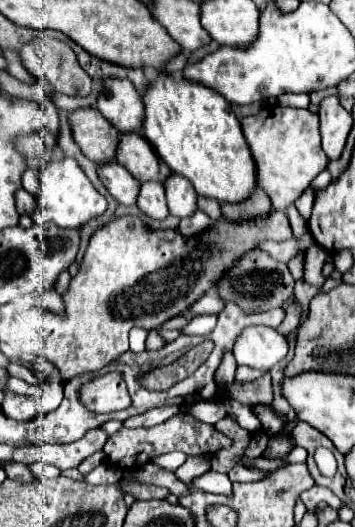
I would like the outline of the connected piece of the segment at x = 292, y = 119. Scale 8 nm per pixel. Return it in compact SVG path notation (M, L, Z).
M272 106L262 108L254 116L246 116L242 120L242 132L248 142L248 148L252 152L254 164L256 164L256 184L262 188L274 206L274 210L286 210L286 206L294 204L294 200L310 186L310 180L322 172L328 164L328 156L324 154L320 146L320 132L318 132L318 116L310 110L298 110L298 108L284 108L284 106Z

